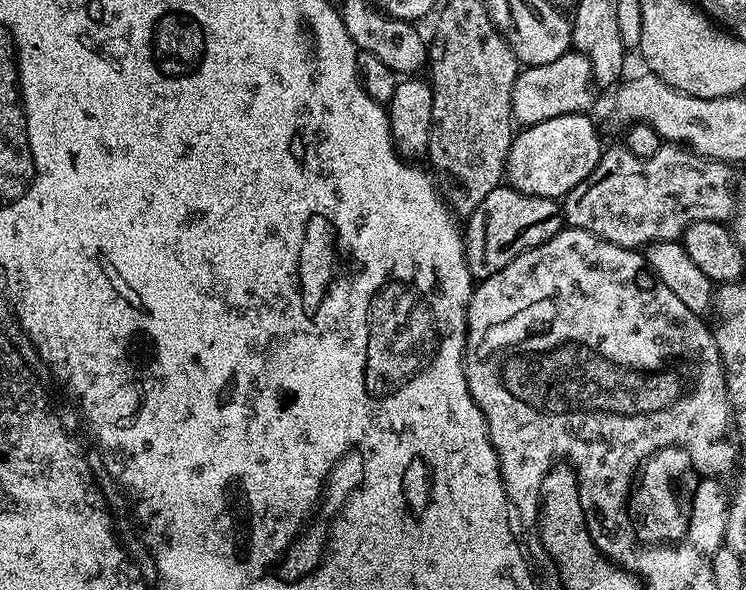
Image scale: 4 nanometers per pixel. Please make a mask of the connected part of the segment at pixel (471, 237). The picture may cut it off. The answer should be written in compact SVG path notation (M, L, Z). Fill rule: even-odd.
M511 186L490 190L490 194L478 202L462 228L464 260L468 263L473 281L479 282L498 274L498 270L510 266L510 262L526 250L542 246L542 242L554 238L554 234L558 234L563 227L564 213L559 199L522 194Z

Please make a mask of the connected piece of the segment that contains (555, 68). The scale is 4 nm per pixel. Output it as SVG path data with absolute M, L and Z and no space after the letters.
M575 50L562 54L562 58L554 58L554 62L525 67L514 82L513 121L517 125L527 126L575 112L587 113L592 104L592 88L594 89L594 81L590 62Z

